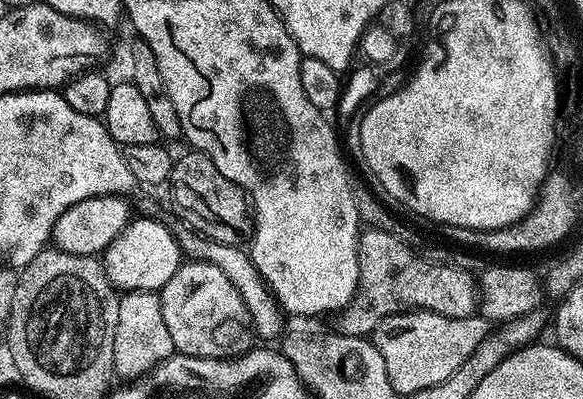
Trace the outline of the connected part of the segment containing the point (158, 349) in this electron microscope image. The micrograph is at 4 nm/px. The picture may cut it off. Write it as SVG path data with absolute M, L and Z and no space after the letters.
M146 290L125 291L118 302L118 322L114 326L114 362L117 377L135 378L148 372L155 364L168 360L176 352L174 338L162 318L159 295Z

